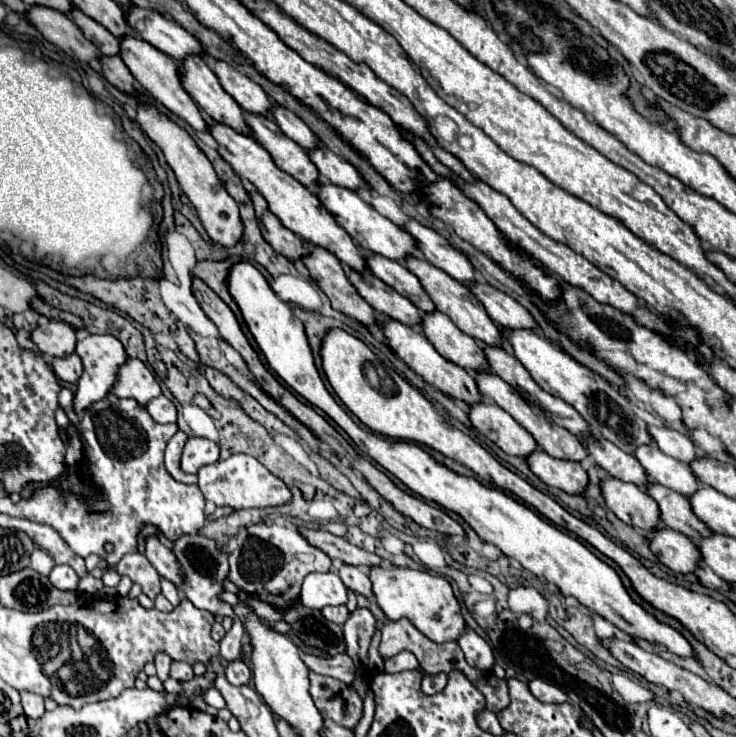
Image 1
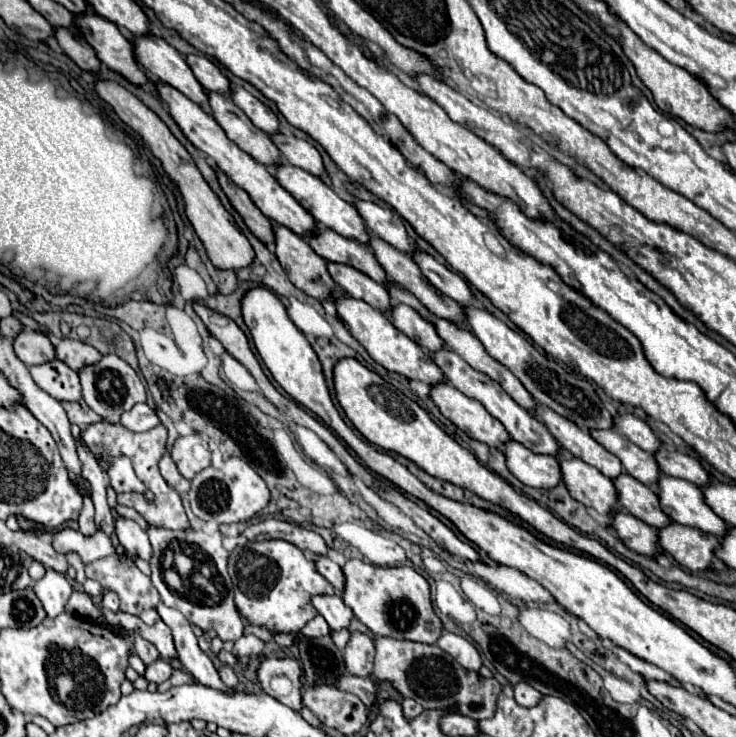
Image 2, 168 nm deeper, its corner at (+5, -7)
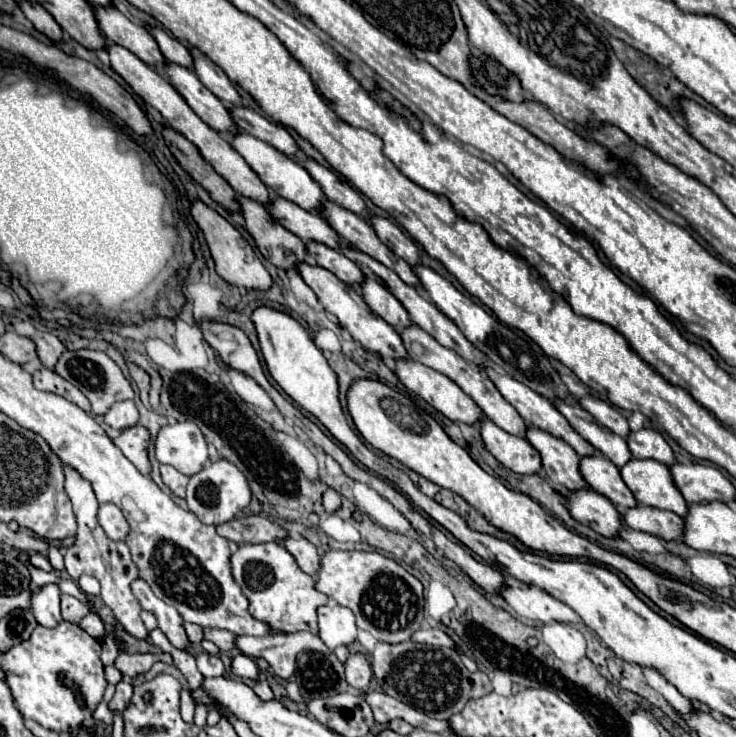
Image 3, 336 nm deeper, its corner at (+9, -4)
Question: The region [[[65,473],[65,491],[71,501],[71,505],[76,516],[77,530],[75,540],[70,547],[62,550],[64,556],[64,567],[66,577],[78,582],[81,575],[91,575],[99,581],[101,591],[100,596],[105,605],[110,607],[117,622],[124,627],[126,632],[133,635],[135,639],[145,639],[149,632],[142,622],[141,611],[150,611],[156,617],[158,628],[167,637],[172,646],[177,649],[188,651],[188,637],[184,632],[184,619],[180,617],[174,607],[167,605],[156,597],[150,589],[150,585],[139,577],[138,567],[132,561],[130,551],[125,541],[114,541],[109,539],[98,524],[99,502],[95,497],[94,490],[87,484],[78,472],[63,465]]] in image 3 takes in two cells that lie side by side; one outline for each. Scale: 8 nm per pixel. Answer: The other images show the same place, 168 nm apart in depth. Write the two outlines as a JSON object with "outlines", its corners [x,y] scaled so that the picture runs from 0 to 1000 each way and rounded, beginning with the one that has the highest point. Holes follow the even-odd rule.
{"outlines":[[[[86,631],[86,638],[88,642],[88,666],[96,680],[105,707],[103,734],[95,742],[84,746],[87,769],[90,771],[88,780],[102,790],[106,790],[110,780],[129,783],[137,796],[136,809],[139,809],[143,821],[147,821],[155,832],[159,844],[183,867],[196,868],[202,858],[198,855],[196,844],[193,844],[193,822],[179,805],[179,799],[177,799],[177,790],[189,783],[188,769],[178,758],[171,735],[148,731],[136,711],[133,711],[135,681],[122,657],[111,651],[111,647],[101,636],[91,635],[91,631]]],[[[192,783],[182,784],[182,788],[177,790],[177,799],[188,813],[193,828],[204,829],[212,837],[213,853],[226,862],[227,870],[240,881],[255,883],[257,871],[250,858],[250,840],[245,837],[242,829],[212,810],[204,794]]]]}

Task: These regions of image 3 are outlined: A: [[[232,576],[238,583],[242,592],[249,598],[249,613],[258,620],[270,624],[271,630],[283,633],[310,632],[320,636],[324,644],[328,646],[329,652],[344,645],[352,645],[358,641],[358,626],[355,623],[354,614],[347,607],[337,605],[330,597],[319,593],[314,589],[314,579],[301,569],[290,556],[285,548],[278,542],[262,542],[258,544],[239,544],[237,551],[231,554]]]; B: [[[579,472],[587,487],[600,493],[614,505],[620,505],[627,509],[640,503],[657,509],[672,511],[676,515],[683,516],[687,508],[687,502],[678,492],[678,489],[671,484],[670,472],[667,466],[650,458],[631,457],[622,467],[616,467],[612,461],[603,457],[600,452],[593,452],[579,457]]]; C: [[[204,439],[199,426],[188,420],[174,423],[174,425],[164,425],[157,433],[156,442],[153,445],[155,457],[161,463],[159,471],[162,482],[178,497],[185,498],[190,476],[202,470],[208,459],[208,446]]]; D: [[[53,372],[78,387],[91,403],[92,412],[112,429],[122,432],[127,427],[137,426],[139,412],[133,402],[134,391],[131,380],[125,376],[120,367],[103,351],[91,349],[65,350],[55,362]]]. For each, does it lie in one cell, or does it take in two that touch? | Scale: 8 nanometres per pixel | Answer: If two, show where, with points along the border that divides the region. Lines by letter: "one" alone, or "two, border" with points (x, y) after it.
A: two, border (332, 602), (323, 604), (316, 611), (318, 633)
B: two, border (619, 468), (618, 475), (637, 502)
C: two, border (161, 464), (169, 464), (189, 476)
D: two, border (132, 400), (118, 400), (98, 417)

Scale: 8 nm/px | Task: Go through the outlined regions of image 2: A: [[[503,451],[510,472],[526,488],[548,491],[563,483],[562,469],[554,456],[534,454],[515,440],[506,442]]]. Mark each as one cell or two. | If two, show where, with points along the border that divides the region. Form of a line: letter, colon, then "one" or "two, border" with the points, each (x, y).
A: one

